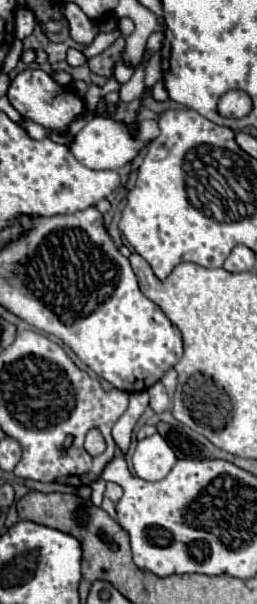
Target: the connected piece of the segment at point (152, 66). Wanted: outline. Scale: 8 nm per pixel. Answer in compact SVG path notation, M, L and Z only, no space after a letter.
M152 55L152 59L150 59L148 65L146 65L146 85L152 87L160 77L162 77L162 71L160 71L160 59L158 59L158 55Z

